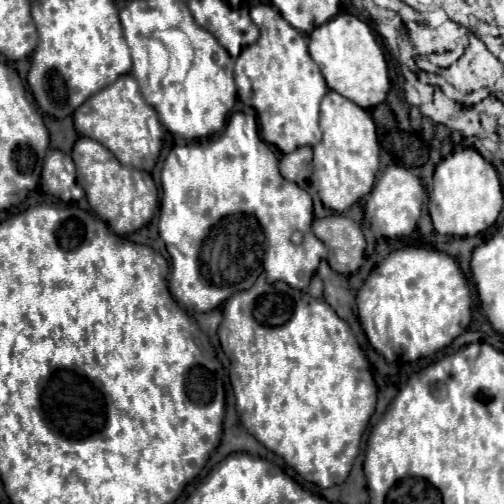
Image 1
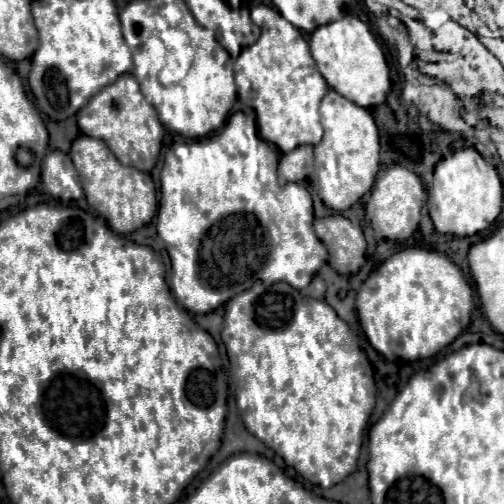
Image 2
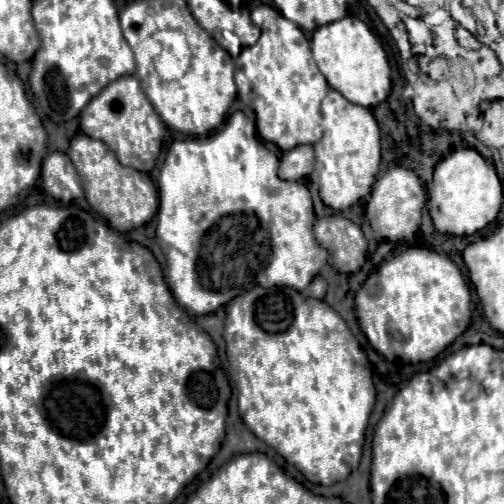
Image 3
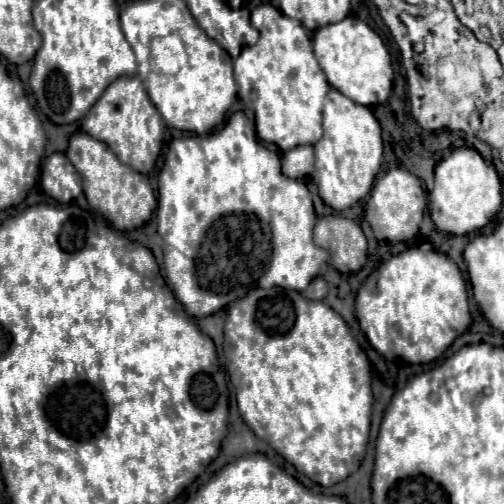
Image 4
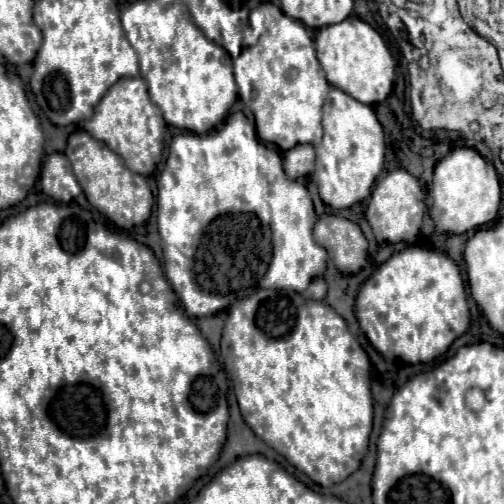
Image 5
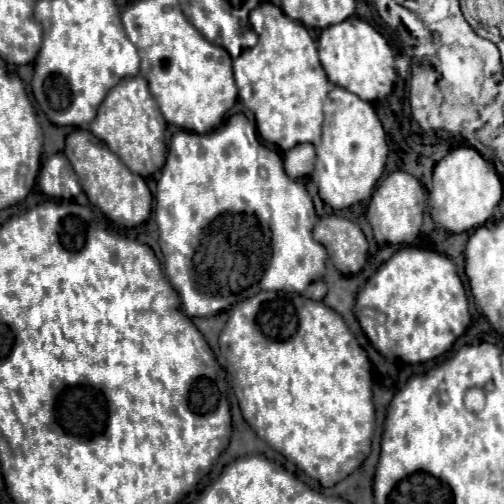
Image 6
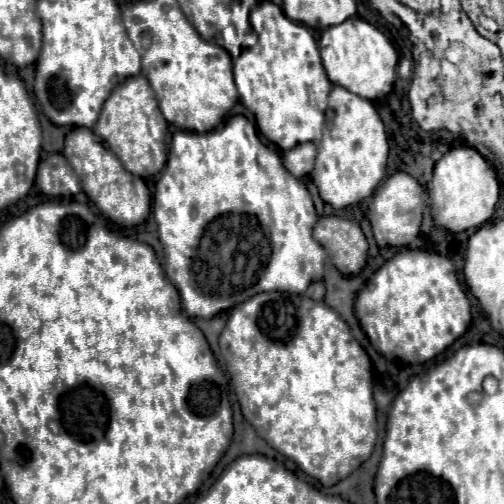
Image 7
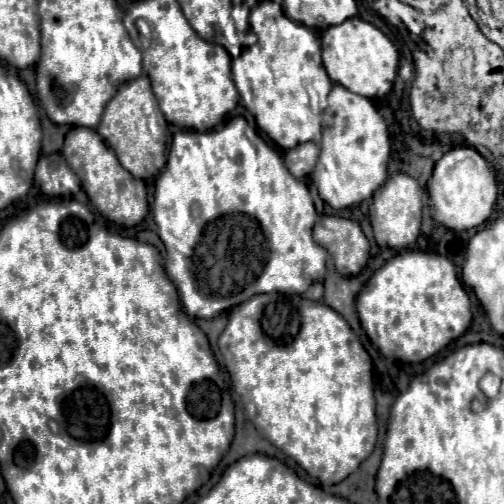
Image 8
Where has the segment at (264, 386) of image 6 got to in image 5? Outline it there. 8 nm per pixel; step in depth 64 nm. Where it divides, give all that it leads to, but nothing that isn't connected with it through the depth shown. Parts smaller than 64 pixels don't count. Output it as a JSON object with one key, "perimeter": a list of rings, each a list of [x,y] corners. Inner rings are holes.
{"perimeter":[[[258,290],[228,308],[222,330],[222,356],[234,384],[242,418],[254,434],[320,486],[346,480],[362,464],[374,420],[370,360],[350,334],[344,318],[326,302],[306,300],[298,292]]]}

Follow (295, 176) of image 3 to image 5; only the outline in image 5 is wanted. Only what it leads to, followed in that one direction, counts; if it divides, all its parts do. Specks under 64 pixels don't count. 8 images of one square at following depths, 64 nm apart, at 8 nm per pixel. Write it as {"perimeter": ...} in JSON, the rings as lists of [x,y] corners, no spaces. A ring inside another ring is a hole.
{"perimeter":[[[298,144],[296,148],[284,154],[284,172],[296,180],[306,178],[314,172],[314,146],[312,144]]]}

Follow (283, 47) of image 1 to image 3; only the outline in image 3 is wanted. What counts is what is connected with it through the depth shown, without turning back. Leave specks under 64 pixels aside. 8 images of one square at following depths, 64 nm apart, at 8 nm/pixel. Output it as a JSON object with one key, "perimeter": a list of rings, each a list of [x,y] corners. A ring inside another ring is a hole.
{"perimeter":[[[258,6],[252,10],[252,22],[262,34],[254,46],[242,48],[236,58],[234,82],[238,98],[254,108],[258,136],[264,142],[272,142],[280,150],[292,150],[300,144],[316,144],[322,136],[320,102],[330,86],[314,62],[308,38],[272,6]]]}

